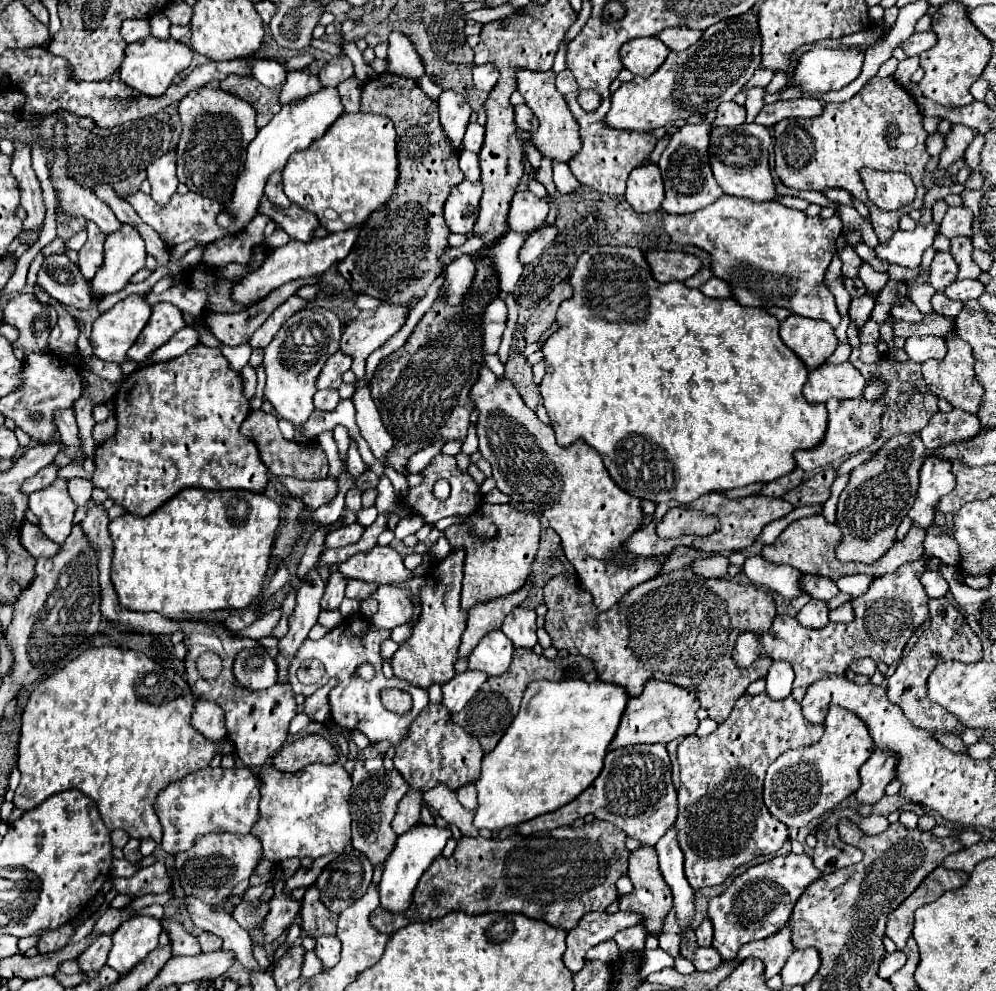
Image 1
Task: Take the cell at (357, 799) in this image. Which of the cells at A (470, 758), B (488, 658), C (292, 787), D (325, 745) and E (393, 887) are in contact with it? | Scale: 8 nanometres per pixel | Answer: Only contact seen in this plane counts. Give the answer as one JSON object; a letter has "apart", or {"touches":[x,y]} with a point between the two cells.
{"A":{"touches":[402,776]},"B":"apart","C":{"touches":[349,807]},"D":"apart","E":{"touches":[391,850]}}

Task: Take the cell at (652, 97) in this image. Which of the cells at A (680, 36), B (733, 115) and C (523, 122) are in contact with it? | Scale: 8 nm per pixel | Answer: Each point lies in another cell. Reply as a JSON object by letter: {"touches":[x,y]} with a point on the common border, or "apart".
{"A":{"touches":[689,46]},"B":{"touches":[722,103]},"C":"apart"}

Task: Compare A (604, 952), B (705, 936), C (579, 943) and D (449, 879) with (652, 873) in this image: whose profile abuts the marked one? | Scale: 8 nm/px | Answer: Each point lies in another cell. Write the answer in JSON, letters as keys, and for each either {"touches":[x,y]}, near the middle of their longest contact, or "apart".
{"A":"apart","B":"apart","C":{"touches":[634,912]},"D":{"touches":[627,862]}}

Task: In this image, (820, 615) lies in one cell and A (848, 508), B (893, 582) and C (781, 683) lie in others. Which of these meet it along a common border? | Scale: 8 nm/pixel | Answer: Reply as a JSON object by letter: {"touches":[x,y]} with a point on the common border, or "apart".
{"A":"apart","B":{"touches":[810,627]},"C":"apart"}

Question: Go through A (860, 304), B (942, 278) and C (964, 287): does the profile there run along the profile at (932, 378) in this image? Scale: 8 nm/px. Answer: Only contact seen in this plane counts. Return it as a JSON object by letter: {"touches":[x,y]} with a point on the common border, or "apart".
{"A":"apart","B":"apart","C":"apart"}

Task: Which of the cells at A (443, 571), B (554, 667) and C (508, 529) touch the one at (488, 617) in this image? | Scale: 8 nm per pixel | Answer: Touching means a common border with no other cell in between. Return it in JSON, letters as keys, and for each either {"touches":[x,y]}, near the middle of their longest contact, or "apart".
{"A":{"touches":[461,634]},"B":"apart","C":{"touches":[498,597]}}

